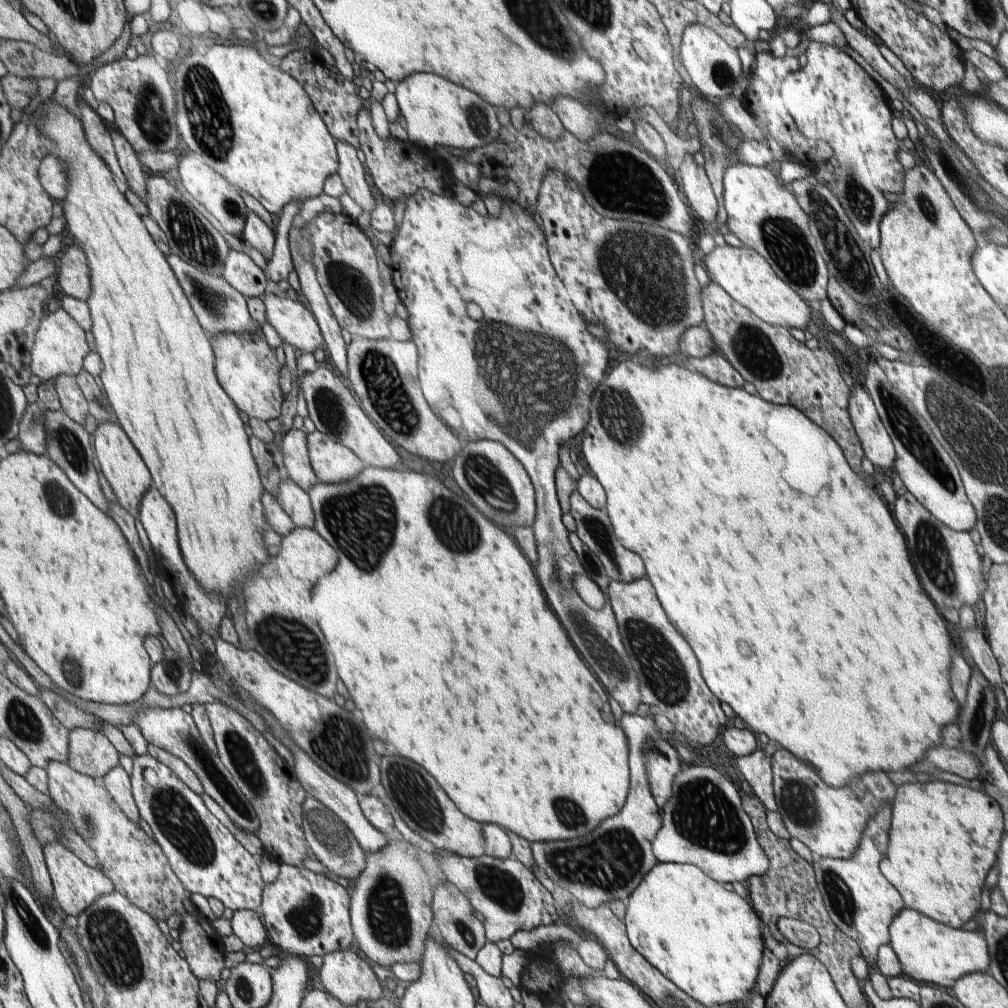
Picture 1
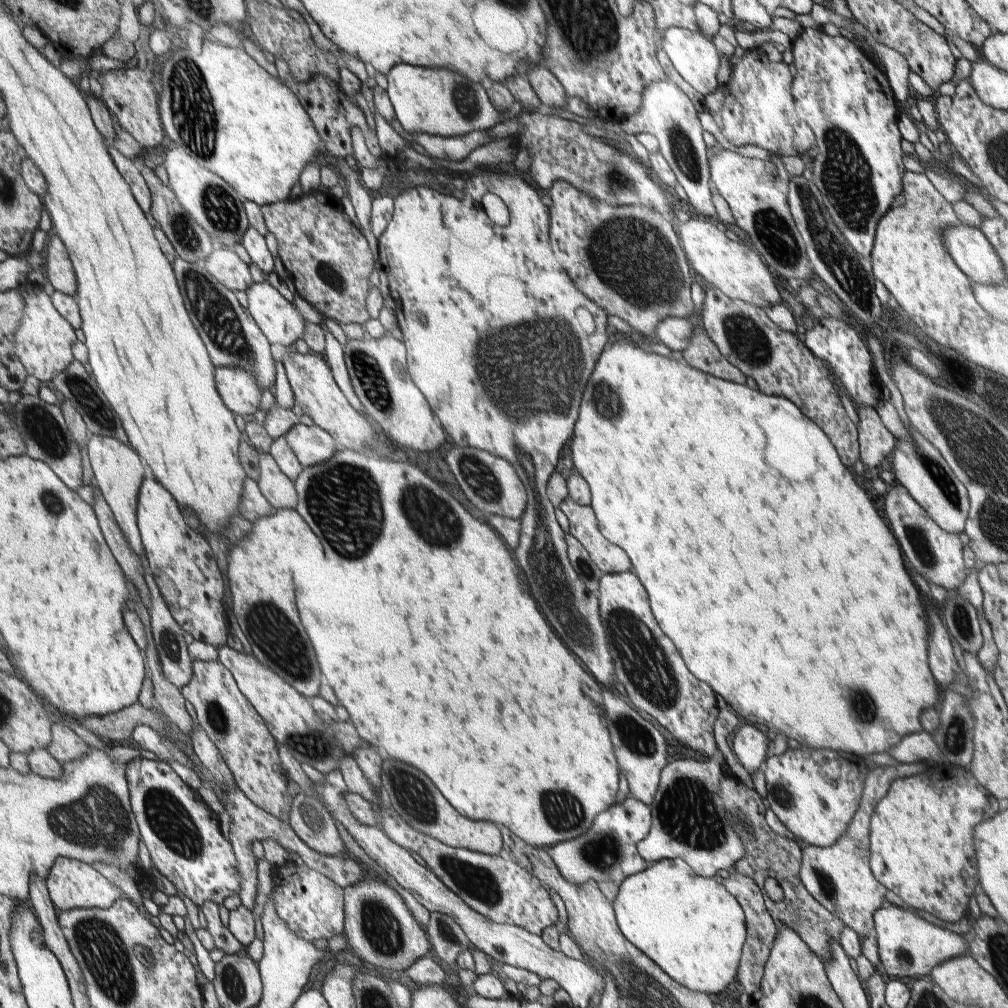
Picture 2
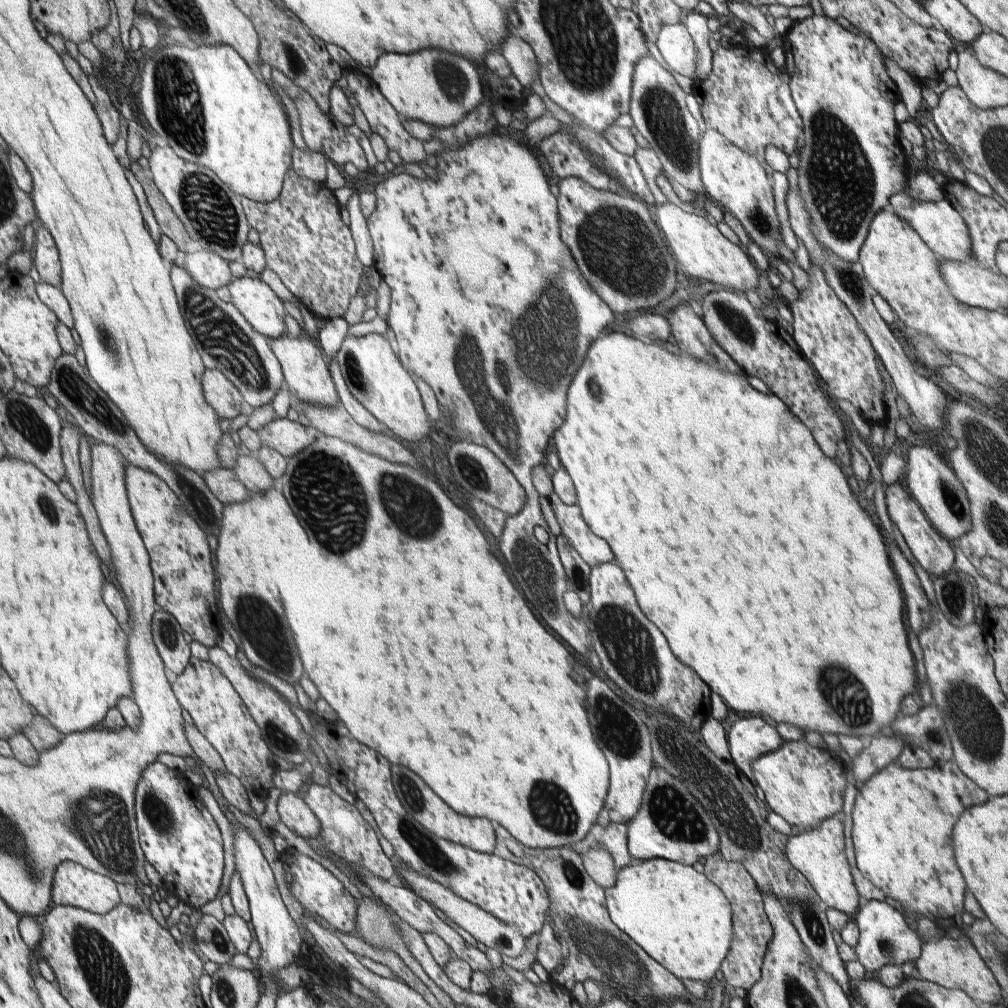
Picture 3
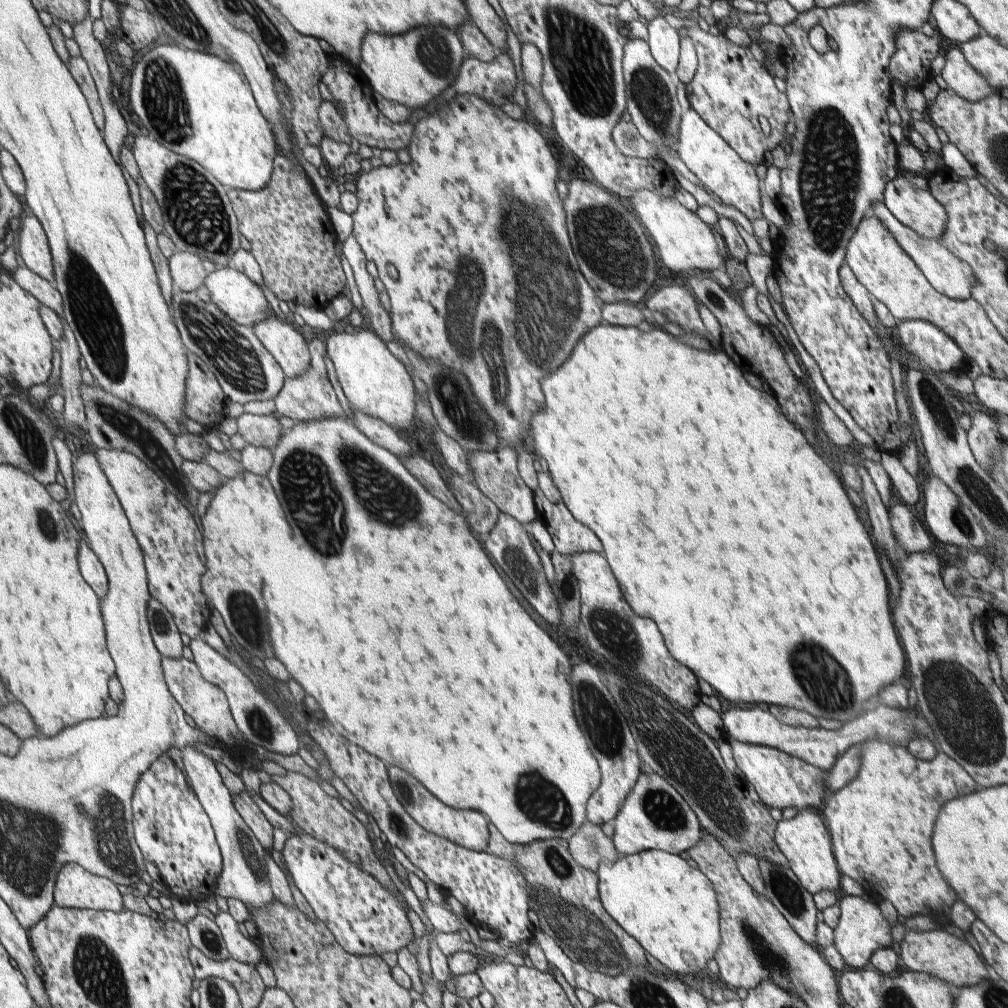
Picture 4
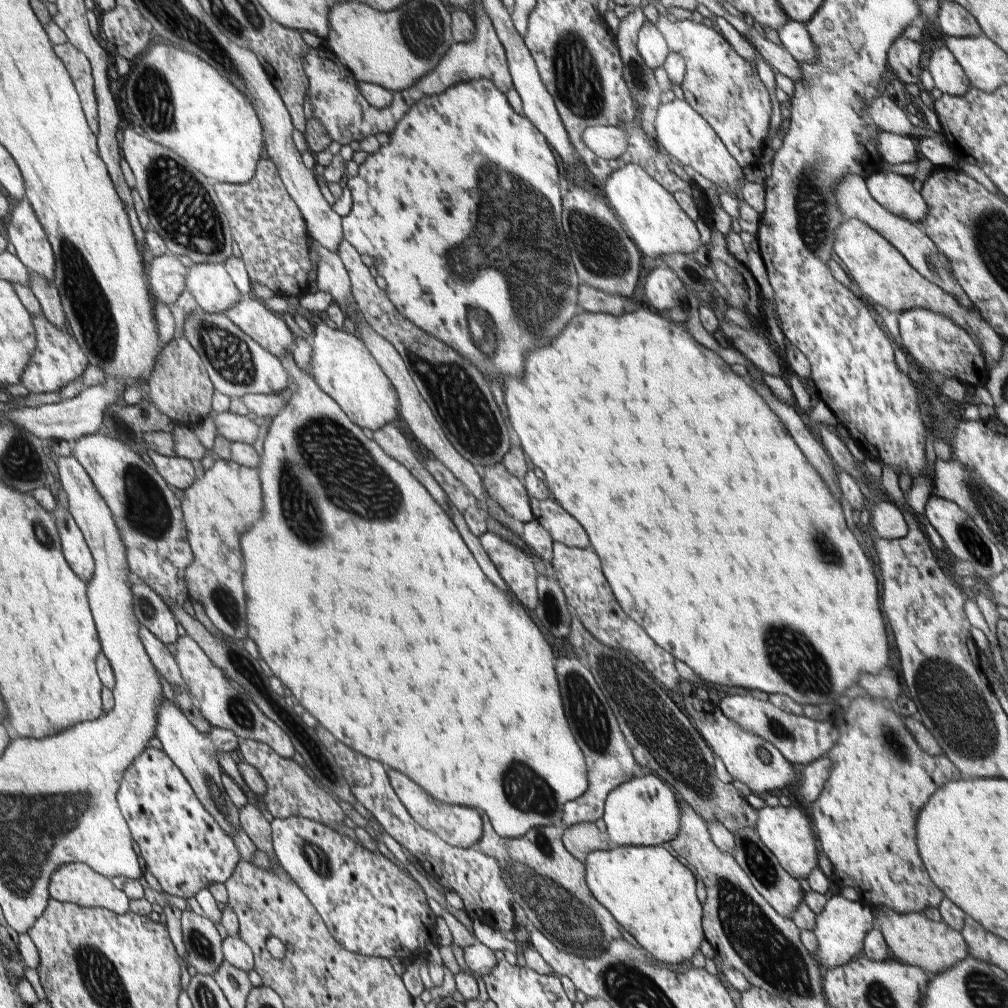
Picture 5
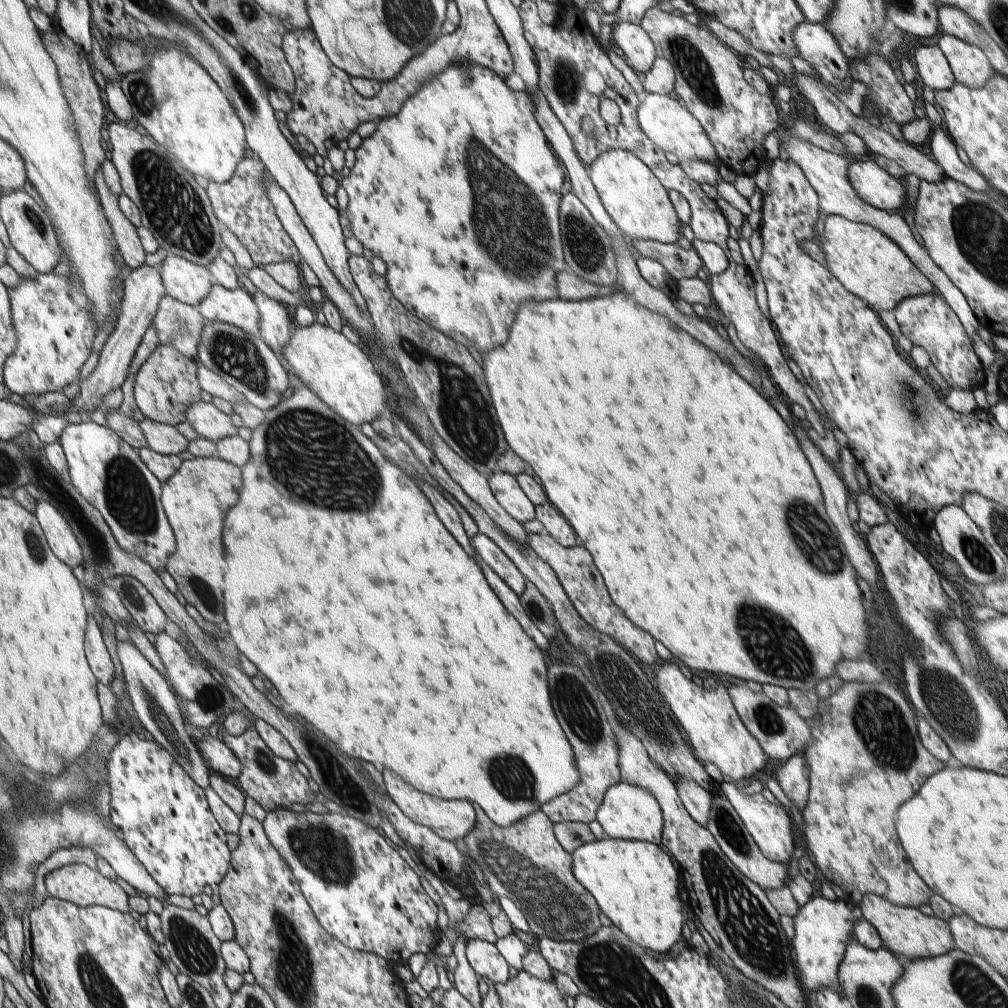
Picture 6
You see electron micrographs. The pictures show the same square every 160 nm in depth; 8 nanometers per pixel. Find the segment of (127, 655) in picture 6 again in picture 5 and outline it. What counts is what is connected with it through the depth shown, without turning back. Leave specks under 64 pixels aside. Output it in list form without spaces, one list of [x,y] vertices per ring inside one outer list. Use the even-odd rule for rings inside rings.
[[[164,694],[157,719],[159,724],[156,737],[163,744],[163,750],[175,761],[183,775],[190,781],[203,807],[215,817],[220,828],[223,828],[223,831],[232,838],[235,828],[240,827],[240,822],[238,822],[236,806],[225,791],[221,779],[223,769],[218,763],[218,754],[230,754],[233,750],[237,751],[239,746],[237,734],[220,727],[211,728],[207,734],[200,733],[184,714],[166,699]]]

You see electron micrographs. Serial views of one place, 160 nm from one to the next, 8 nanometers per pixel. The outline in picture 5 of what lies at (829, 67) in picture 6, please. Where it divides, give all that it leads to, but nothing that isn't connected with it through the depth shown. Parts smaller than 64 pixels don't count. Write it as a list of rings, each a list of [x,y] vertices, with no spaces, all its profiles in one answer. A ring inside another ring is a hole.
[[[786,21],[777,32],[783,47],[799,63],[811,63],[815,59],[815,44],[806,30],[805,23]],[[887,94],[871,102],[869,113],[882,131],[909,136],[915,139],[927,132],[927,128],[912,125],[908,119],[908,110],[898,107]]]

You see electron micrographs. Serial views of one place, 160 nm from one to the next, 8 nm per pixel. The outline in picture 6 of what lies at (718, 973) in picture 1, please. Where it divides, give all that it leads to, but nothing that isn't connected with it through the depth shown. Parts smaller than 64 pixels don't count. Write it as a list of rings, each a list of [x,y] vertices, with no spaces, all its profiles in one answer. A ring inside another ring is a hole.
[[[622,839],[596,840],[577,848],[573,854],[573,872],[584,888],[595,897],[602,912],[626,936],[646,950],[664,954],[670,948],[682,943],[682,926],[695,915],[689,902],[682,898],[684,883],[680,870],[672,856],[657,844],[646,841],[627,841]]]

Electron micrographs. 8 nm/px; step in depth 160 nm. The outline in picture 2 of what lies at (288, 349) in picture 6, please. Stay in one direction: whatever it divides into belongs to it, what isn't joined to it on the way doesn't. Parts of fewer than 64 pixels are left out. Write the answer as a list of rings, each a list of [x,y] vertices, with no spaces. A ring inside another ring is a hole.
[[[389,333],[379,339],[367,335],[361,340],[349,339],[343,349],[352,386],[365,408],[365,414],[376,420],[388,439],[399,448],[406,446],[420,452],[438,450],[446,442],[442,424],[434,418],[426,398],[410,378],[403,340],[398,340]]]

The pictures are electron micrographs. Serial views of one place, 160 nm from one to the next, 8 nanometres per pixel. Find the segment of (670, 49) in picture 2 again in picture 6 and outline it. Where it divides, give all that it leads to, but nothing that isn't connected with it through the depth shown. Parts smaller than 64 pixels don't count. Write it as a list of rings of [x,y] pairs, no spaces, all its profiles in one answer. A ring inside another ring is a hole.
[[[617,23],[611,40],[625,62],[637,73],[647,73],[656,60],[656,47],[650,35],[640,25]]]

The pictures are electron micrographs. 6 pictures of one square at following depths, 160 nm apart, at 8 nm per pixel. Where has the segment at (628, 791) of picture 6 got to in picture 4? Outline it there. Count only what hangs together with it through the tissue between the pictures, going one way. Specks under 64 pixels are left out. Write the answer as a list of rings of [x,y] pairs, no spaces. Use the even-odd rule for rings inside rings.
[[[649,769],[640,773],[613,825],[613,843],[620,856],[649,850],[685,856],[688,849],[700,842],[704,832],[697,814],[682,795],[667,780]]]

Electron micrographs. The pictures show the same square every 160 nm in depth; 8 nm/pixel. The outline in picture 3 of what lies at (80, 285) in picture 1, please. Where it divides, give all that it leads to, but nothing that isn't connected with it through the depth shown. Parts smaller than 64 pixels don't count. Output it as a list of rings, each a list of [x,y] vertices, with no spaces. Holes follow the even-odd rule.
[[[41,224],[36,226],[34,238],[36,254],[33,253],[33,264],[36,266],[44,283],[60,287],[63,278],[58,245],[51,232]]]

